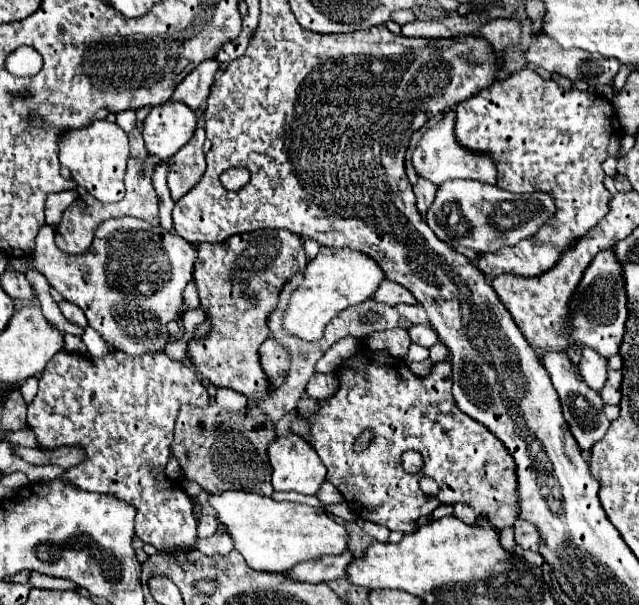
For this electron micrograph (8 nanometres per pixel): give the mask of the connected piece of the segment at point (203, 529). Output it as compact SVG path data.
M202 516L200 522L198 522L198 536L208 538L216 532L216 528L218 528L218 522L216 522L214 516Z

